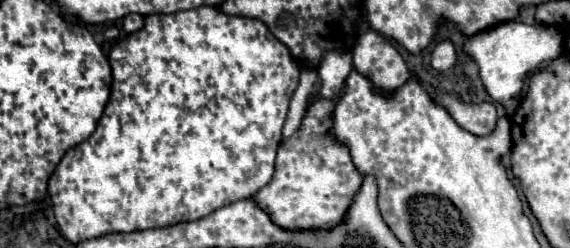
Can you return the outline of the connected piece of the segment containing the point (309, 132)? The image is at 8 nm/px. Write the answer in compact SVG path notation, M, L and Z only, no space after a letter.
M330 51L324 55L318 65L320 89L316 99L308 105L300 129L292 137L282 139L272 181L252 197L256 205L272 217L272 223L282 229L334 229L340 221L344 221L344 213L348 213L352 197L360 191L364 175L352 165L348 147L340 145L336 137L332 137L334 107L336 101L340 101L340 91L350 71L350 53Z

